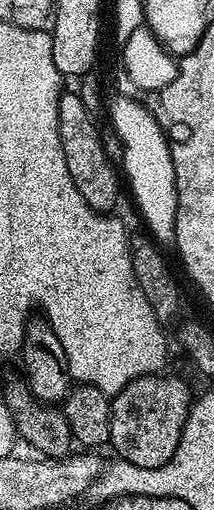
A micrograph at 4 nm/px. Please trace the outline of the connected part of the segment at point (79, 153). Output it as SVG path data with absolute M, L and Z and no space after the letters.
M65 93L57 106L57 120L63 157L67 161L71 181L75 181L75 189L83 193L83 201L87 201L91 209L112 212L113 206L117 203L117 175L113 172L113 163L109 160L108 153L105 152L105 143L93 124L94 116L84 108L83 101L77 93Z

